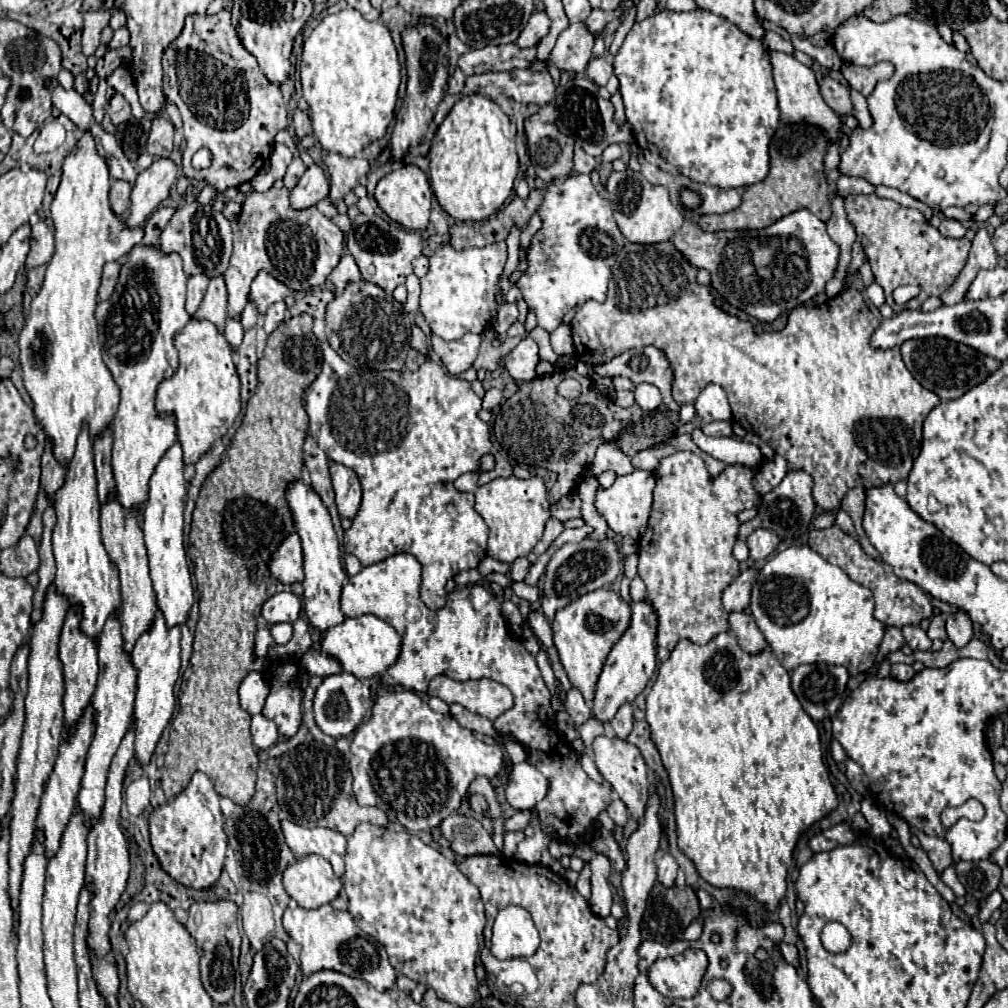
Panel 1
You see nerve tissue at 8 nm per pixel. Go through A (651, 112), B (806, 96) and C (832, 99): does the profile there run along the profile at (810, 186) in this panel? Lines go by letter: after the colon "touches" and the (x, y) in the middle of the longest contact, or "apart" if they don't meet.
A: touches (769, 161)
B: touches (811, 125)
C: apart

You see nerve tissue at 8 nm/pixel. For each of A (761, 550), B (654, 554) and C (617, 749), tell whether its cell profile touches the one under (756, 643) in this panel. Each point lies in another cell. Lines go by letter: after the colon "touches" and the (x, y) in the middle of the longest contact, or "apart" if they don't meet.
A: apart
B: touches (728, 621)
C: apart

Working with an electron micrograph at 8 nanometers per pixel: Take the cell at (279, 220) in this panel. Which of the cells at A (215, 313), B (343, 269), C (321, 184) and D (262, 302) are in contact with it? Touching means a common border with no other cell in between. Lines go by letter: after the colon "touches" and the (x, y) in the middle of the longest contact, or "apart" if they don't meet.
A: touches (227, 295)
B: touches (336, 265)
C: touches (297, 208)
D: touches (268, 274)

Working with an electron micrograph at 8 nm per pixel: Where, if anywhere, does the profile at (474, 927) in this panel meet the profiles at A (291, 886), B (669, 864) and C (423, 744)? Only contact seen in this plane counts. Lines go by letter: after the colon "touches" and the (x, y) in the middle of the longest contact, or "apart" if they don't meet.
A: touches (341, 885)
B: apart
C: touches (411, 831)

